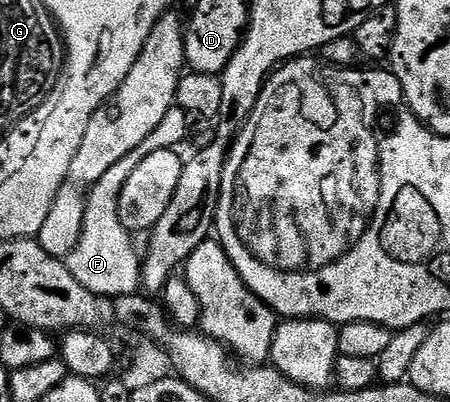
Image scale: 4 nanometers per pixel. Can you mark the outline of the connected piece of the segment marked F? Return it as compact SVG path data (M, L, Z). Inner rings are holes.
M177 104L170 107L162 121L148 134L131 153L124 155L87 191L84 224L81 226L80 240L72 254L65 257L69 273L86 290L99 298L135 295L141 287L141 257L133 244L133 237L123 226L118 216L117 200L132 171L144 162L148 155L157 150L177 149L188 134L189 113Z

